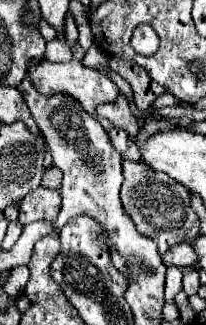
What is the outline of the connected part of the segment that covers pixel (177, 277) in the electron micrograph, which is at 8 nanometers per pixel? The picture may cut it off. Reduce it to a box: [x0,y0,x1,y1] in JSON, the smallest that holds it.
[164,266,183,303]

